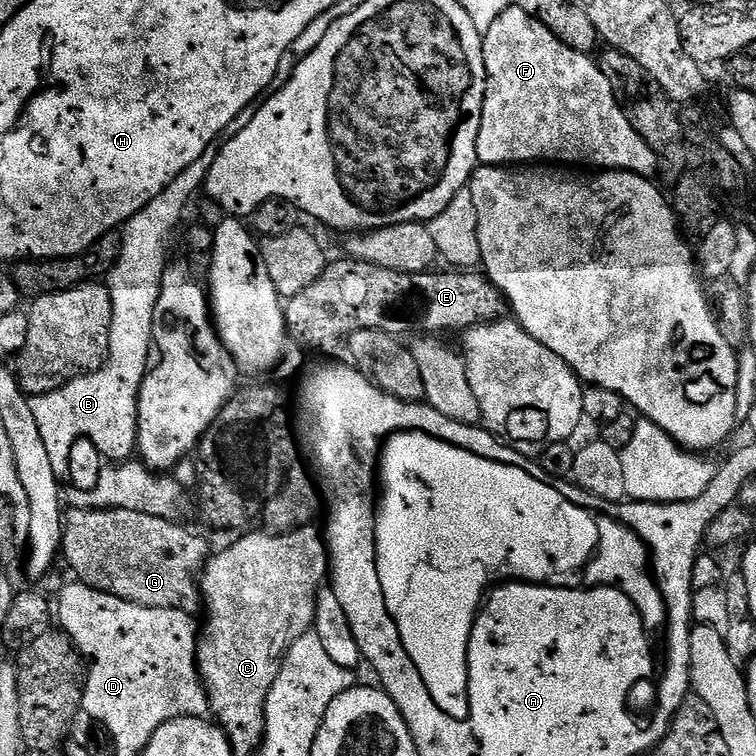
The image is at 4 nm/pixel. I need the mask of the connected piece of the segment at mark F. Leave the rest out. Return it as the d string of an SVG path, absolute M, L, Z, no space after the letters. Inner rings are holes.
M511 6L483 37L488 81L476 147L476 158L481 165L528 166L533 162L555 162L560 166L589 164L592 170L633 172L649 178L657 175L654 150L630 126L610 82L606 82L599 63L591 55L574 51L546 30L542 22Z

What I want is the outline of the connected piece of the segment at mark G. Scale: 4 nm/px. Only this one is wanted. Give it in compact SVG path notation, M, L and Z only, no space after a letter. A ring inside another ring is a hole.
M69 507L64 514L64 543L62 545L62 560L72 567L72 572L77 581L86 586L90 586L99 592L110 594L114 598L122 598L126 602L134 602L138 606L147 608L173 608L193 614L199 613L202 608L202 597L200 595L200 581L198 579L203 567L204 561L210 555L209 541L203 536L195 536L190 529L183 523L172 523L164 521L161 517L150 517L148 514L142 514L135 510L126 510L118 508L96 508L80 509Z

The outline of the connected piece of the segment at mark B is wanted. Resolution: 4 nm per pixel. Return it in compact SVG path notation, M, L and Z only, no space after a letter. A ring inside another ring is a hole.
M192 168L182 170L158 198L154 198L138 214L134 214L122 226L122 250L118 254L118 262L107 273L106 283L108 293L112 299L112 321L110 322L110 342L108 354L104 357L104 364L96 372L89 372L86 376L79 376L68 384L62 385L45 396L31 397L34 418L38 421L38 434L42 434L42 442L50 453L50 466L54 466L56 475L64 478L68 474L68 459L71 454L71 446L77 439L84 437L97 447L101 456L108 462L131 461L136 446L136 410L138 408L138 394L144 381L144 373L150 368L150 353L153 351L152 343L152 319L154 318L154 306L158 302L158 294L162 286L164 269L169 267L168 239L172 231L180 224L192 195L198 193L204 187L204 176L192 176Z

